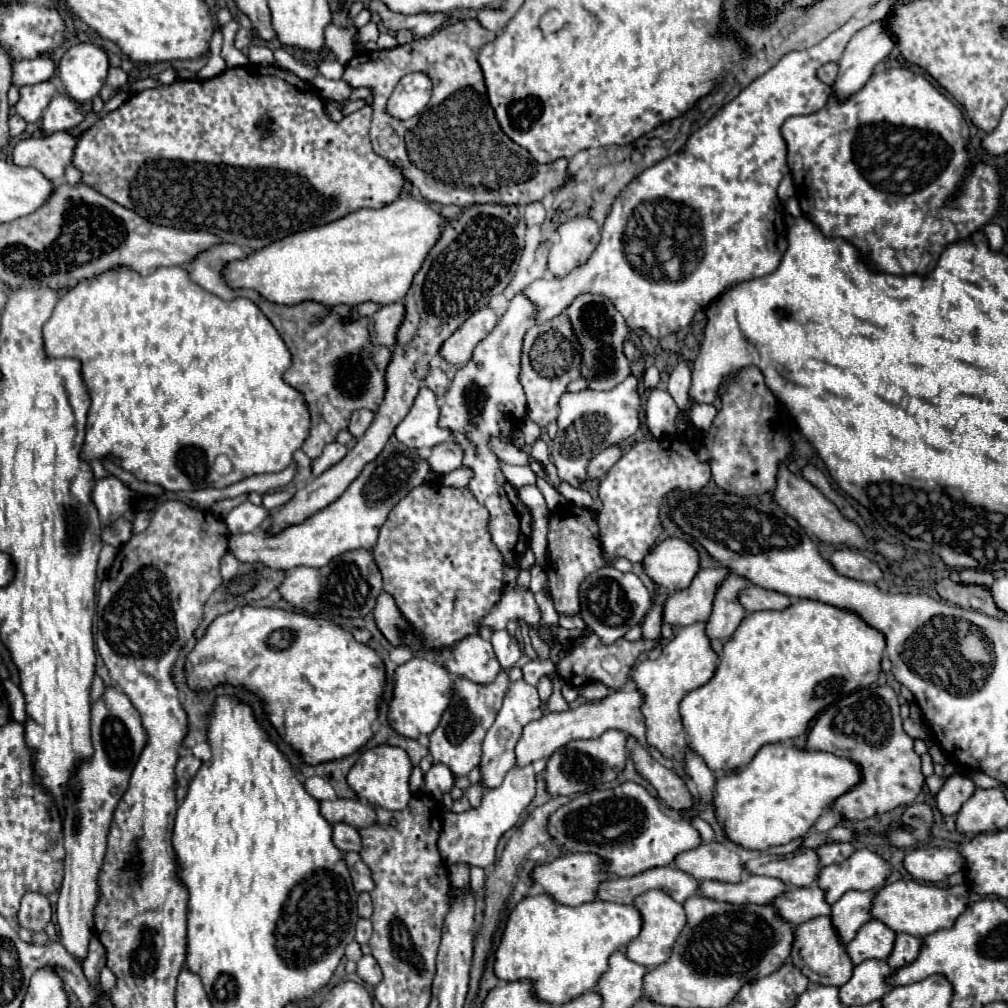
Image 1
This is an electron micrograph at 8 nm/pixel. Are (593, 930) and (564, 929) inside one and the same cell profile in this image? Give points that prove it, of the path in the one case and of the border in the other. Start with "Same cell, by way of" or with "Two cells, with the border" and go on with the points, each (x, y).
Same cell, by way of (572, 923)

